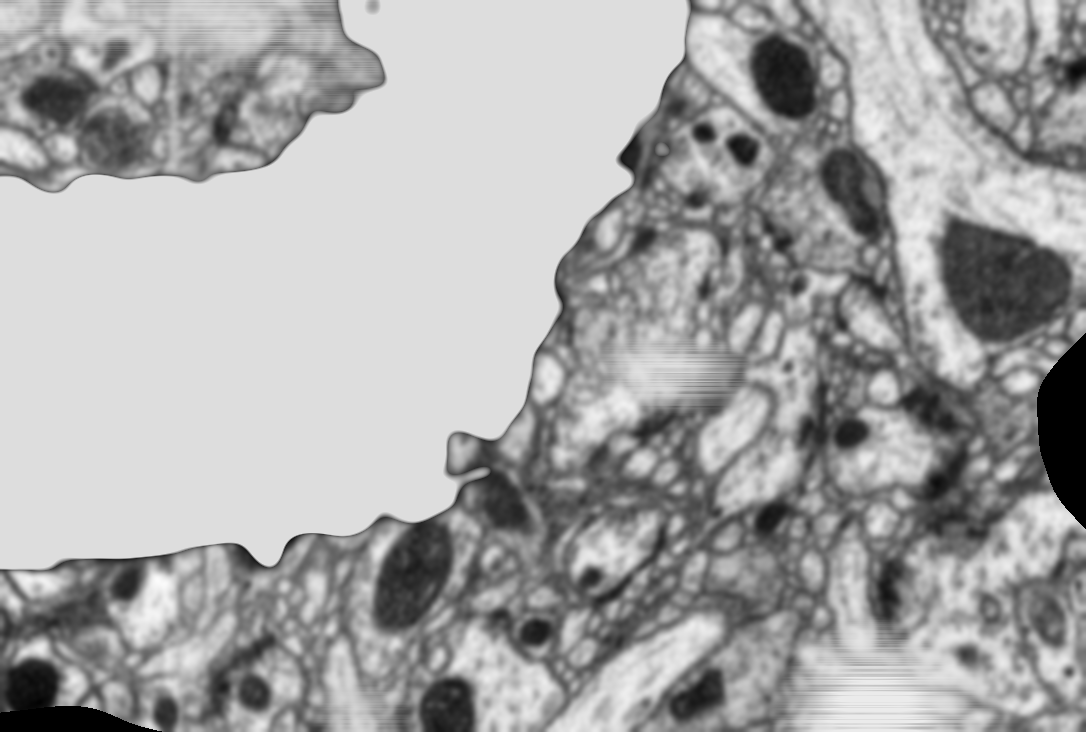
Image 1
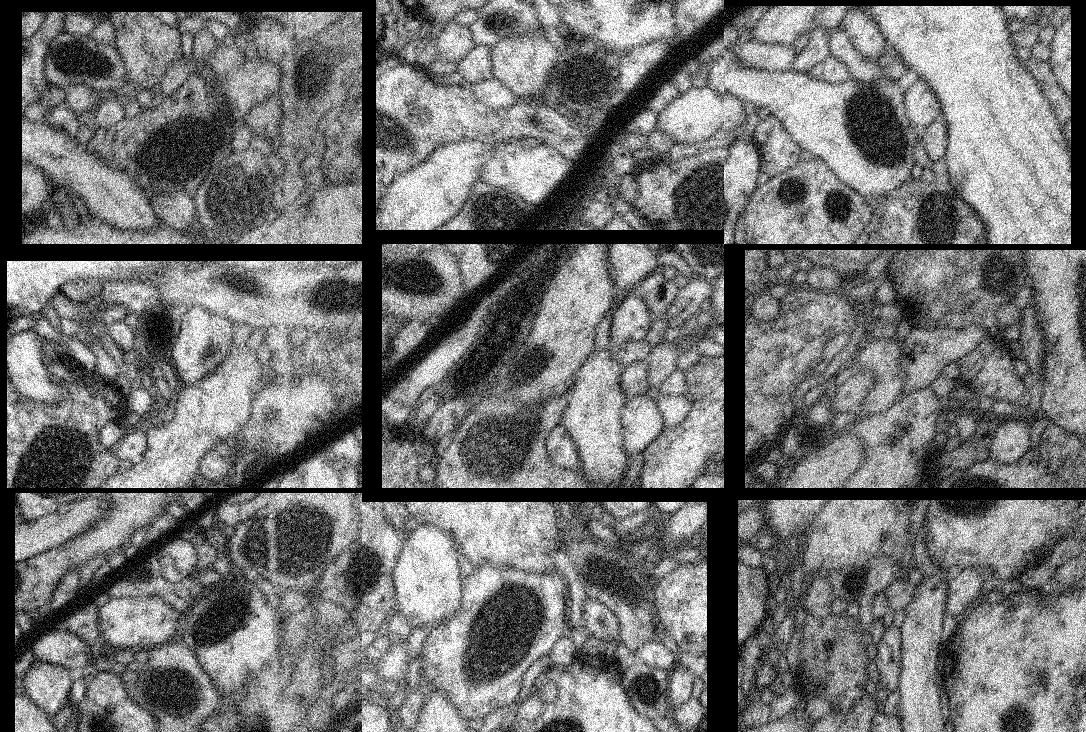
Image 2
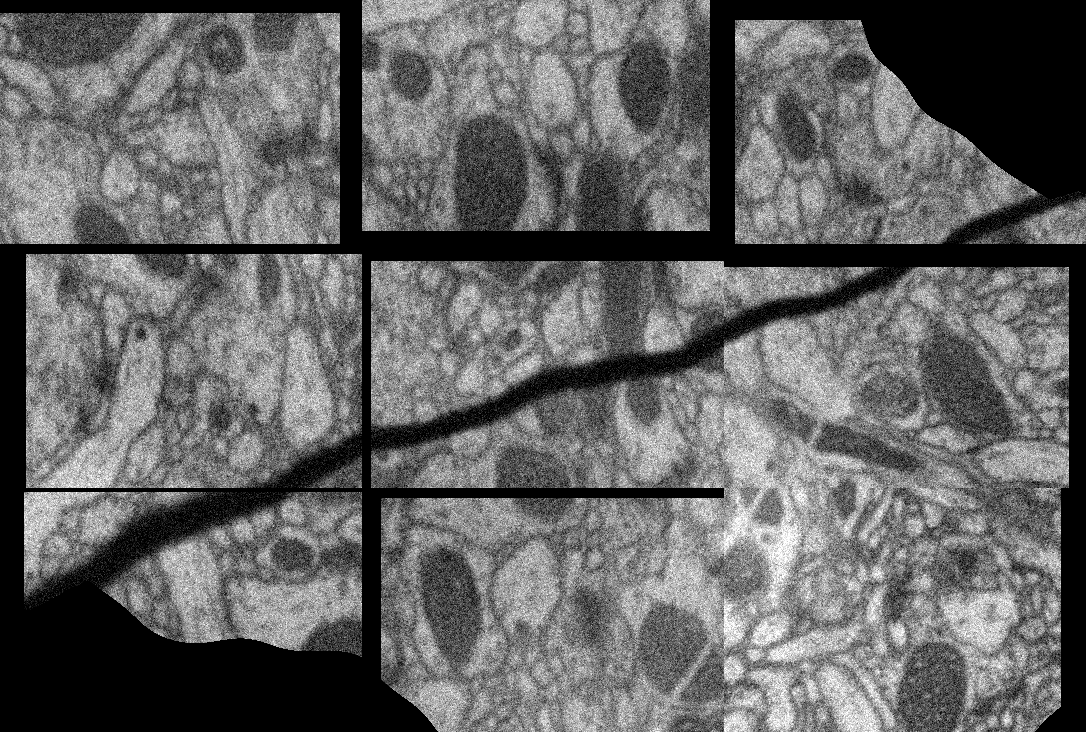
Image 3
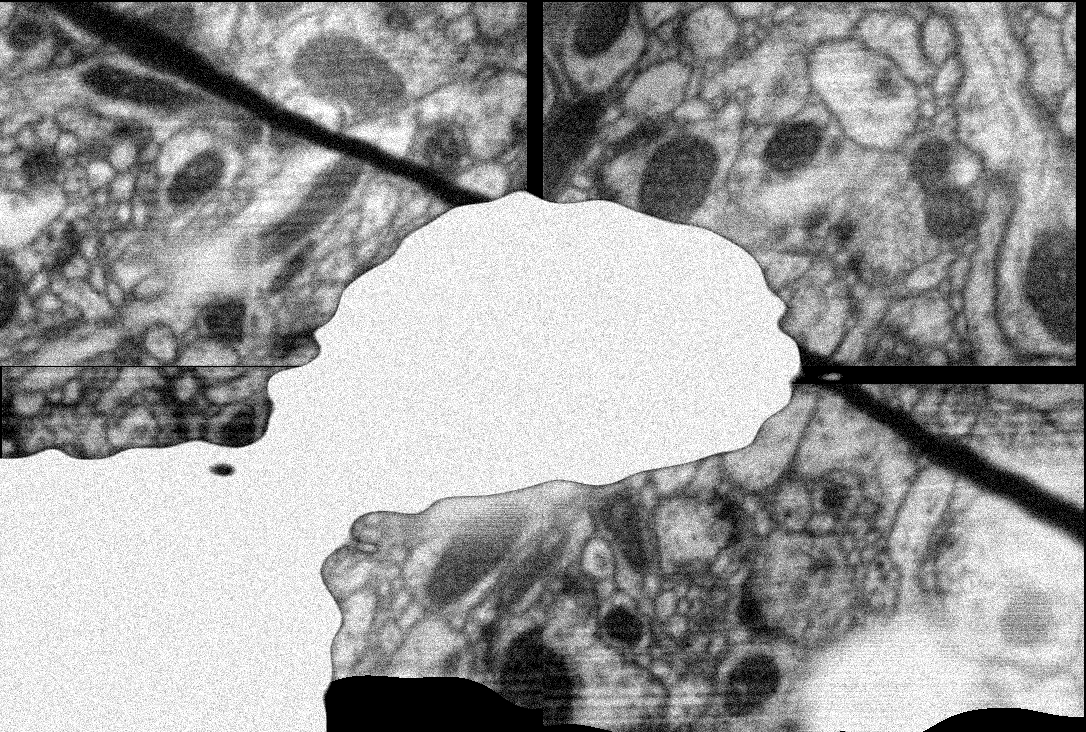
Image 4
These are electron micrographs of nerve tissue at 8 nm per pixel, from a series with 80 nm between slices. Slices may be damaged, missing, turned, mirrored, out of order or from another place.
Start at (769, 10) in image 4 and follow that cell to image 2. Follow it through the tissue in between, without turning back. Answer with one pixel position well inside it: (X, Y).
(769, 58)

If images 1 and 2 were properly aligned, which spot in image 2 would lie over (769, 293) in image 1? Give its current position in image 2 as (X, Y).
(894, 353)

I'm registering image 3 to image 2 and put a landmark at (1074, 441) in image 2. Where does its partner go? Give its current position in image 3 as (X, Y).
(61, 137)

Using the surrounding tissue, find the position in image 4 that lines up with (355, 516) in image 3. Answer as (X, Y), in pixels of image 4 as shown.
(604, 541)

